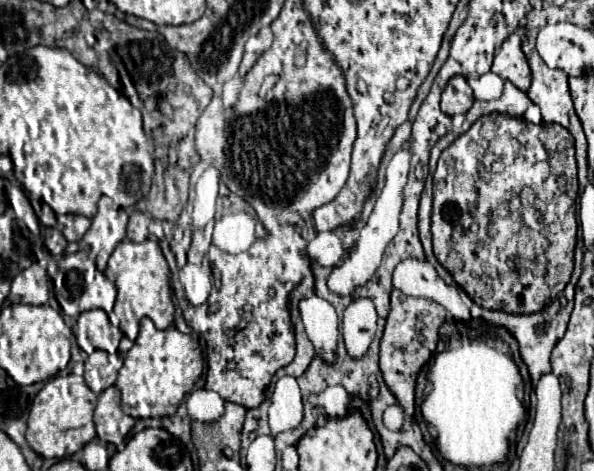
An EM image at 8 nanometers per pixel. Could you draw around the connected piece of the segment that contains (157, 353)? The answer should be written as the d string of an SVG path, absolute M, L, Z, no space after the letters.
M144 317L140 321L140 333L134 347L128 351L124 365L118 371L116 387L122 393L122 411L136 419L174 415L202 371L204 355L200 345L196 345L190 335L180 333L176 327L160 331L148 317Z

